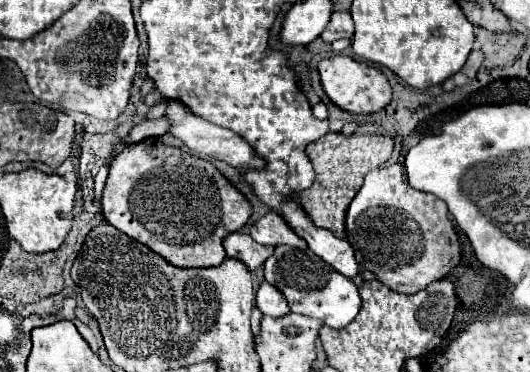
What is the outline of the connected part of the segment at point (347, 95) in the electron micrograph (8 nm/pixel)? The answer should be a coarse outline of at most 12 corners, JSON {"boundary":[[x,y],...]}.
{"boundary":[[346,55],[318,63],[342,111],[372,115],[392,101],[386,75]]}

